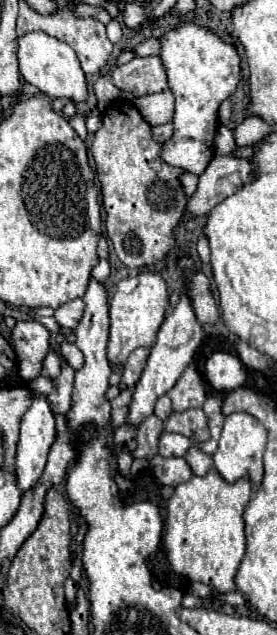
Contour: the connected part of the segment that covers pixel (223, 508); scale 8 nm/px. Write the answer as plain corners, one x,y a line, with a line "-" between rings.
217,472
199,478
193,476
175,488
167,504
167,522
163,546
173,570
191,582
201,582
217,594
237,592
235,576
245,552
243,512
251,500
249,480
227,484

